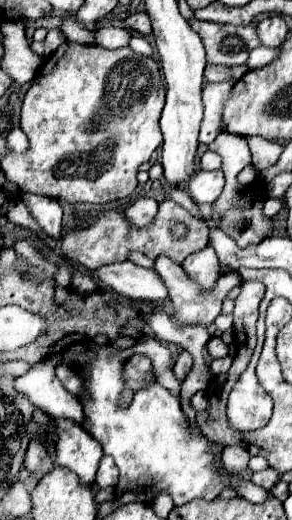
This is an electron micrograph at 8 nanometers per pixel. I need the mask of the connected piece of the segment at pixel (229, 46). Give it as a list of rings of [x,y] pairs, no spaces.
[[[192,16],[190,26],[200,34],[204,42],[208,64],[222,64],[222,66],[244,64],[248,52],[260,46],[254,24],[232,26],[232,24],[200,22]]]

